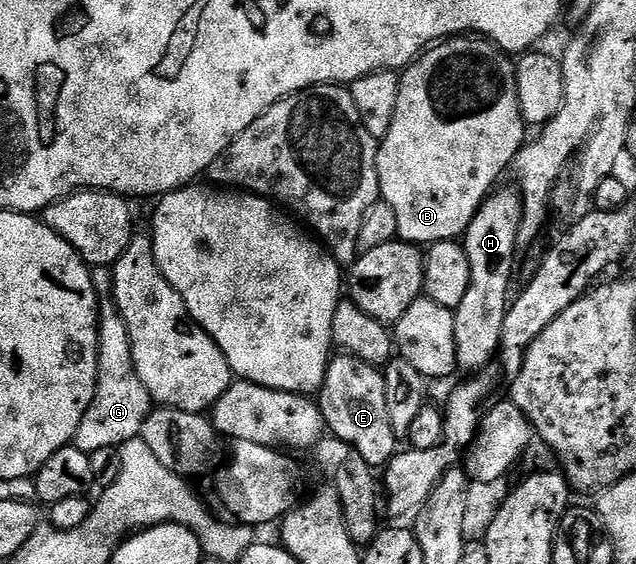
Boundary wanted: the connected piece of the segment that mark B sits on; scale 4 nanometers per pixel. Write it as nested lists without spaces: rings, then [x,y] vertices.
[[[466,33],[460,37],[450,37],[428,48],[420,57],[404,68],[401,75],[399,101],[395,101],[395,117],[391,121],[391,129],[387,129],[387,137],[380,140],[377,148],[377,172],[381,186],[381,199],[391,209],[395,209],[397,218],[397,239],[402,243],[432,245],[445,239],[460,240],[471,225],[475,213],[481,204],[489,198],[497,178],[512,164],[526,142],[527,124],[519,109],[519,93],[517,92],[517,69],[514,60],[506,52],[500,51],[496,45],[484,37],[474,37]]]

